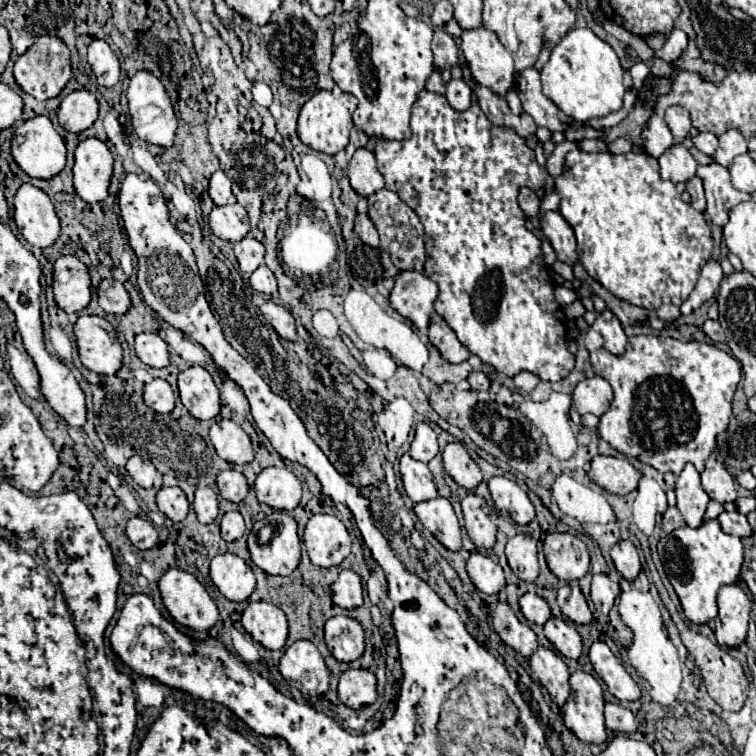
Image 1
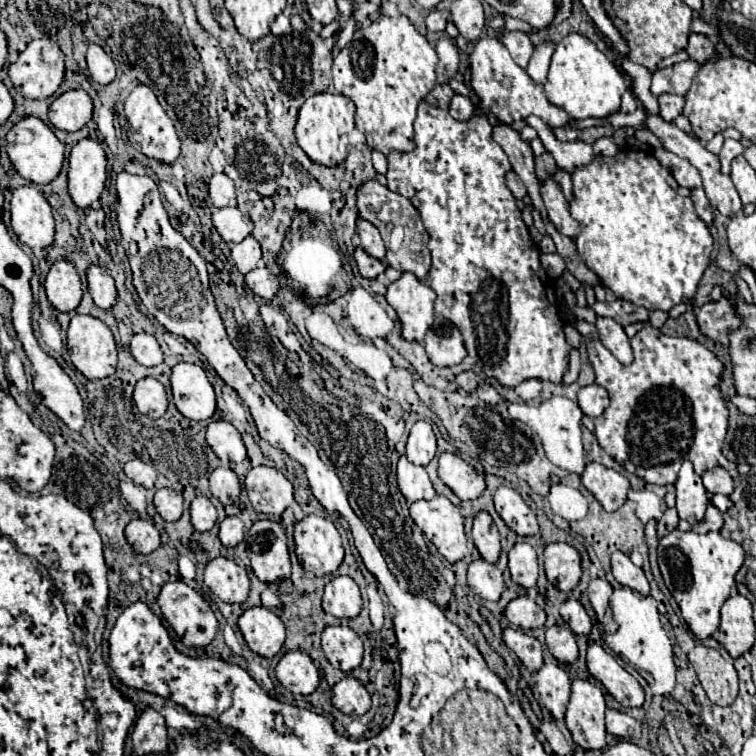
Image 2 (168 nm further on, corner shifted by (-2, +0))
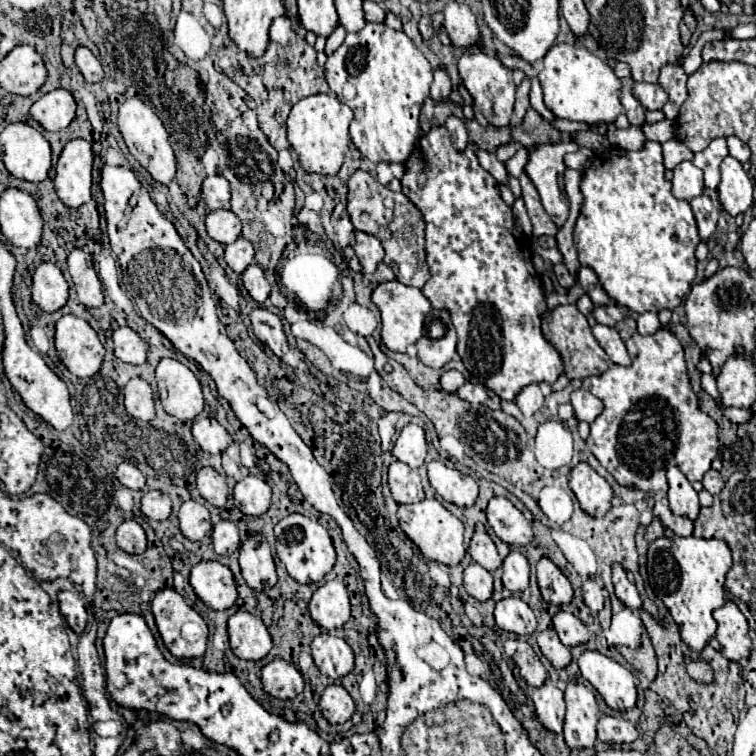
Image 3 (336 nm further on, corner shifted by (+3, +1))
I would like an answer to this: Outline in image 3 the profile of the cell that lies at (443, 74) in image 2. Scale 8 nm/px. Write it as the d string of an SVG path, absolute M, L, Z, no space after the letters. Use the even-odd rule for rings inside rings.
M444 66L436 68L434 70L434 82L432 82L432 88L430 88L430 96L432 100L444 100L450 96L450 78L448 78L448 72Z

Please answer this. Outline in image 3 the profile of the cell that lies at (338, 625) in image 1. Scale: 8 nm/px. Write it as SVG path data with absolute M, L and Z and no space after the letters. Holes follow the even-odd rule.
M320 632L312 642L312 658L322 674L342 678L354 670L354 652L340 636Z

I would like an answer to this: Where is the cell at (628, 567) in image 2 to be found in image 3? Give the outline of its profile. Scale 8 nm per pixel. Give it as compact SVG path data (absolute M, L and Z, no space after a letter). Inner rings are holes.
M618 562L612 564L612 582L614 582L614 588L616 588L616 596L628 608L632 608L632 610L642 608L642 600L640 600L640 594L636 590L636 584L628 578L628 572Z

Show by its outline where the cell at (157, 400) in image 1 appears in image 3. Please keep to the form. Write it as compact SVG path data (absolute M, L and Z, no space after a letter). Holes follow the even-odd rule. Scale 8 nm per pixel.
M132 378L124 388L124 404L128 414L140 420L152 420L154 414L154 392L144 378Z

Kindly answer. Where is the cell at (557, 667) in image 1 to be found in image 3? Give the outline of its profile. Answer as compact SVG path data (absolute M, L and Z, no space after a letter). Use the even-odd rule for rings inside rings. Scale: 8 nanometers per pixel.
M546 678L546 682L542 686L530 690L530 698L536 706L538 720L544 724L544 728L560 734L562 722L564 722L564 712L566 712L564 692L550 678Z

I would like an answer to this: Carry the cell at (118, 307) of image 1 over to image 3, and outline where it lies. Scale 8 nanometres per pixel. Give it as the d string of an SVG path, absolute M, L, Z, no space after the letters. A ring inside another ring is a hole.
M72 250L68 254L68 272L76 286L78 298L86 308L96 308L104 304L102 282L94 270L94 262L88 252Z

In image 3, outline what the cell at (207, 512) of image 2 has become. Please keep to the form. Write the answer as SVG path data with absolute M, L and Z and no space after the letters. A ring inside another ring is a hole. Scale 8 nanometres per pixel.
M196 500L184 502L178 518L180 518L180 530L188 540L202 540L212 530L210 512L206 510L204 504Z

